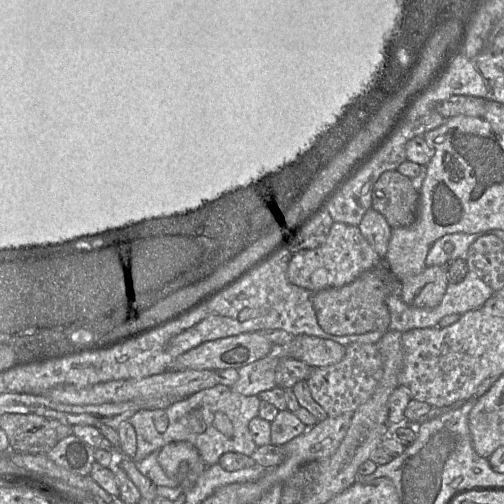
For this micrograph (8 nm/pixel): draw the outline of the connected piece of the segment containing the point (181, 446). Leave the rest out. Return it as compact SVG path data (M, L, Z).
M186 441L173 442L163 446L157 451L157 461L165 474L169 478L177 480L181 487L192 487L207 467L196 448Z

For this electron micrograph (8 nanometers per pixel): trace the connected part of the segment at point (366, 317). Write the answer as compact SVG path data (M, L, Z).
M382 261L380 265L363 272L349 284L313 293L312 304L317 322L326 333L336 336L387 331L390 313L385 300L391 295L400 296L400 289L401 281Z

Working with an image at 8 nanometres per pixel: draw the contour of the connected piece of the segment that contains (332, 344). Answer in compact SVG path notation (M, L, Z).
M297 335L286 348L286 355L300 360L312 368L325 367L340 362L346 347L333 340L309 335Z

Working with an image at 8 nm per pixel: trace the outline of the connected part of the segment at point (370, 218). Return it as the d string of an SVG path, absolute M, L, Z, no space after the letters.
M371 207L363 215L358 228L376 253L383 259L387 252L392 230L384 216Z

